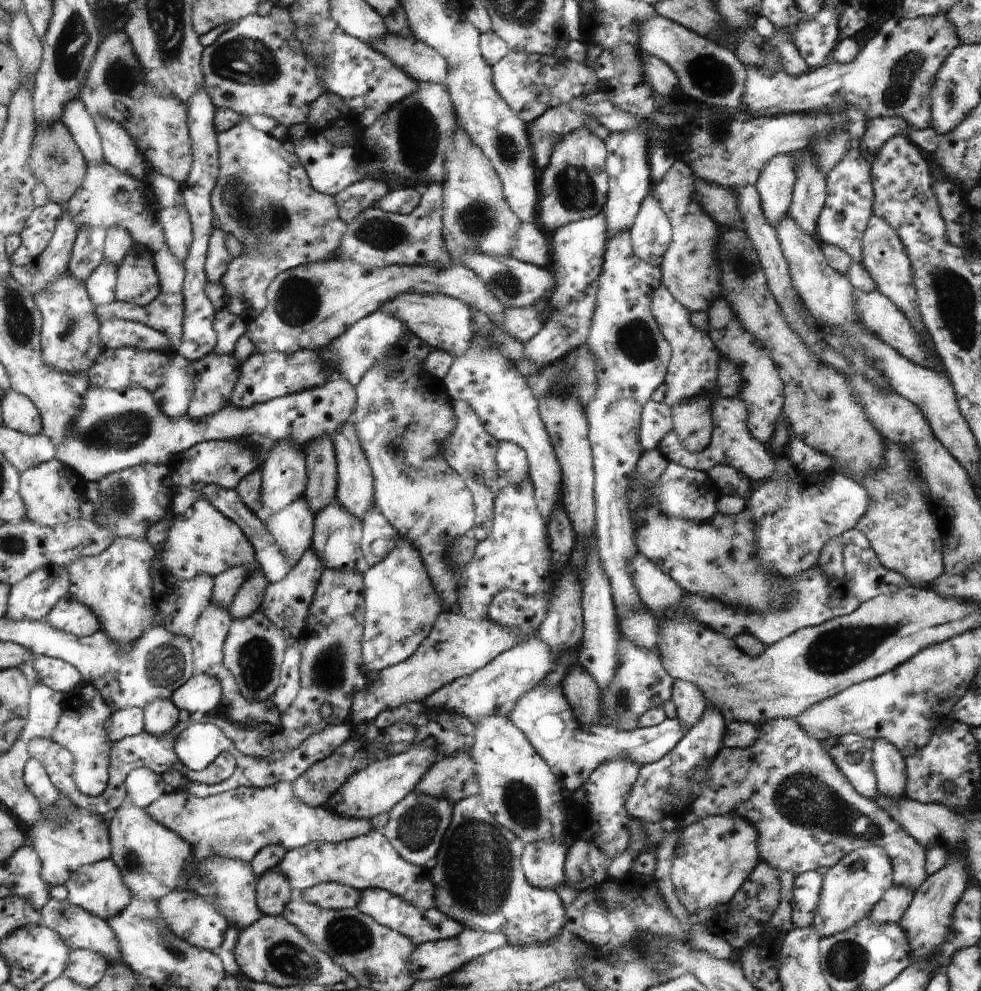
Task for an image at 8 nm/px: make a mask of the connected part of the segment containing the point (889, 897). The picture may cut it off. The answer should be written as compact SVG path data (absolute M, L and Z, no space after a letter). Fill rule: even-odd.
M893 886L888 889L882 900L870 912L870 920L878 924L897 924L910 908L915 890L904 886Z

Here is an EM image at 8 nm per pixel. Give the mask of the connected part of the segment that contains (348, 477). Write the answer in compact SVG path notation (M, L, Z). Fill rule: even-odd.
M352 416L344 424L340 424L334 432L332 438L336 438L336 454L340 454L340 494L338 498L344 498L342 504L350 514L356 515L362 521L366 510L372 508L374 500L374 476L372 476L371 466L364 458L364 452L360 448L360 440L356 434L355 422Z

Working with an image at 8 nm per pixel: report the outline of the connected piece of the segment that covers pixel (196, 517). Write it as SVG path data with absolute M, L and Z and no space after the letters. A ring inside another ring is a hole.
M198 498L192 508L184 514L172 518L168 550L164 552L164 568L180 580L182 578L200 578L210 574L216 578L218 574L226 572L232 566L248 566L252 572L258 570L259 563L254 560L254 548L250 544L248 534L243 527L232 522L217 506L212 499Z

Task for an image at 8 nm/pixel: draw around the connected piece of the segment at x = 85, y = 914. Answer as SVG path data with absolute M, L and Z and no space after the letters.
M52 898L52 902L48 902L48 906L44 908L44 922L42 922L42 925L48 926L48 928L52 928L52 930L56 930L56 932L60 932L60 934L64 934L64 942L66 942L66 938L68 938L68 946L70 946L70 948L100 950L100 954L106 954L108 958L112 958L114 964L122 960L120 944L118 944L118 938L114 936L112 926L110 926L106 920L102 920L100 916L88 912L86 908L72 904L70 900L60 902L60 900Z

